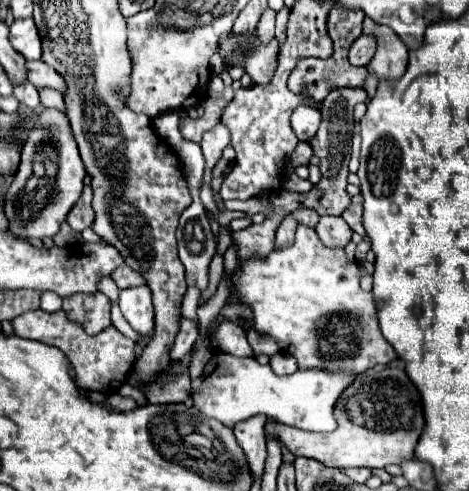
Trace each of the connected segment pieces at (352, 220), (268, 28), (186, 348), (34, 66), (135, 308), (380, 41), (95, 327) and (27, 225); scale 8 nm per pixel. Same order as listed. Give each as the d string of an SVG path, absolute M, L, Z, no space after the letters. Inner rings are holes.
M353 204L353 206L349 206L349 208L343 212L343 220L349 224L349 228L351 228L353 232L357 232L359 236L365 236L365 228L363 228L361 212L363 212L363 208L357 206L357 204Z
M267 8L257 22L257 36L261 44L269 44L275 38L275 10Z
M183 318L181 320L181 330L179 330L177 338L175 338L175 344L173 344L171 352L169 352L169 358L171 360L181 360L185 354L191 352L195 340L197 340L197 326L195 326L195 322Z
M33 60L33 62L25 62L25 68L29 70L29 82L33 82L39 90L41 88L45 88L45 86L53 86L53 88L57 88L57 90L61 90L63 92L63 78L51 68L51 66L47 66L45 62L41 62L41 60Z
M147 286L119 290L119 308L133 330L137 330L143 336L153 334L153 304L151 290Z
M375 26L373 36L377 38L377 52L369 62L367 70L377 74L377 78L397 80L405 74L409 50L401 38L387 26Z
M75 294L73 298L63 300L63 310L69 320L81 322L89 336L95 336L111 326L111 302L105 294Z
M55 108L43 110L29 130L29 138L21 152L19 172L13 178L5 198L9 230L21 238L53 238L59 232L61 222L67 218L67 212L81 196L83 178L85 168L69 126L69 118ZM47 138L51 138L51 146L45 144Z

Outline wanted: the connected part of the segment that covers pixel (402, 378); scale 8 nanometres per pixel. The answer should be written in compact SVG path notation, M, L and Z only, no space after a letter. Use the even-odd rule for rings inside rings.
M403 364L383 368L377 374L357 378L349 390L341 394L335 406L335 418L339 428L329 434L305 432L289 426L267 424L267 434L279 434L281 444L295 456L315 458L329 468L385 468L387 464L401 464L403 460L415 460L415 444L425 428L423 404L419 390L405 374Z

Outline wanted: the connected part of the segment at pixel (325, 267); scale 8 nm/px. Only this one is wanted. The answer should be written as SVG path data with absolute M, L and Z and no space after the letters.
M303 224L297 228L293 246L273 250L263 260L243 262L231 276L233 292L253 310L253 326L273 336L285 352L295 356L301 370L349 370L357 374L397 358L379 330L373 292L365 292L359 280L359 264L349 260L343 250L327 248L315 230Z

